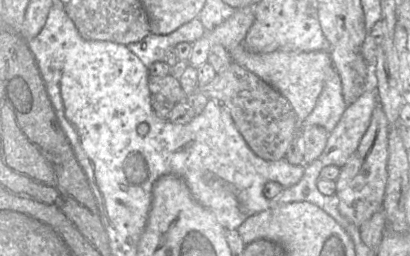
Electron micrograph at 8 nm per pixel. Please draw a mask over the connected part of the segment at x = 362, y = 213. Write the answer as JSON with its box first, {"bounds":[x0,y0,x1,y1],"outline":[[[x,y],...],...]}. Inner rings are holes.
{"bounds":[335,104,388,227],"outline":[[[377,104],[373,110],[370,124],[362,136],[357,149],[341,168],[340,174],[335,181],[335,195],[339,201],[338,210],[343,217],[358,227],[382,209],[388,178],[388,132],[387,118],[380,104]]]}

